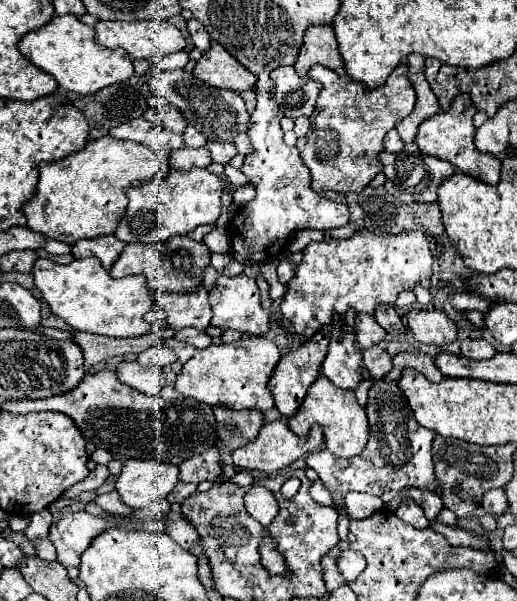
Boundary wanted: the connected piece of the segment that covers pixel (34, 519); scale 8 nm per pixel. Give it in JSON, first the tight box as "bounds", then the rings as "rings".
{"bounds":[25,509,53,542],"rings":[[[49,509],[31,515],[30,524],[25,530],[25,534],[31,542],[36,539],[49,536],[49,528],[53,523],[52,513]]]}

